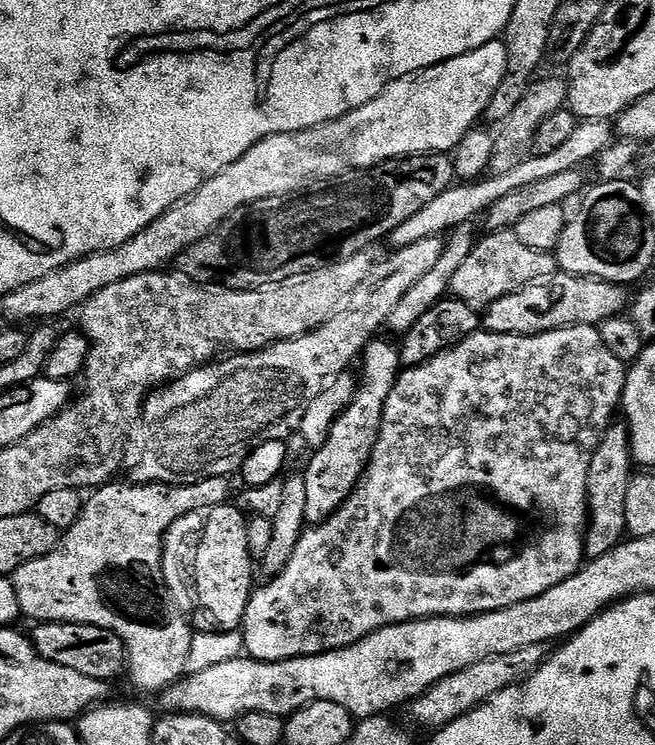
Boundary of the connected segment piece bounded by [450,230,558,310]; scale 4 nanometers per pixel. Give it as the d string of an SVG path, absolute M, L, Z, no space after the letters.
M514 230L488 232L485 237L485 240L484 237L477 239L472 248L470 258L466 258L466 262L462 262L462 266L458 266L458 271L454 273L454 278L452 279L451 295L457 300L466 302L466 306L477 310L486 309L494 302L498 302L498 298L506 298L506 294L514 294L514 290L518 290L538 278L552 276L558 271L558 265L553 253L533 250L531 246L524 245L518 239L518 234Z

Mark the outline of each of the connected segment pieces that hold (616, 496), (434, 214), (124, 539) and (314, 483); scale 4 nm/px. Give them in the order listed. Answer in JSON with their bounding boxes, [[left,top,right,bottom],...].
[[584,422,634,560],[390,120,614,249],[10,476,229,694],[302,338,402,526]]

